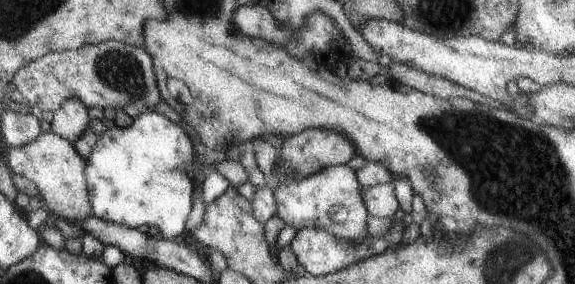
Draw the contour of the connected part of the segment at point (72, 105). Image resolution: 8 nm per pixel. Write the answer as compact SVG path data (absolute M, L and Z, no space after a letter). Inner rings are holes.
M67 97L45 128L72 143L82 135L89 121L87 108L81 101L75 97Z

